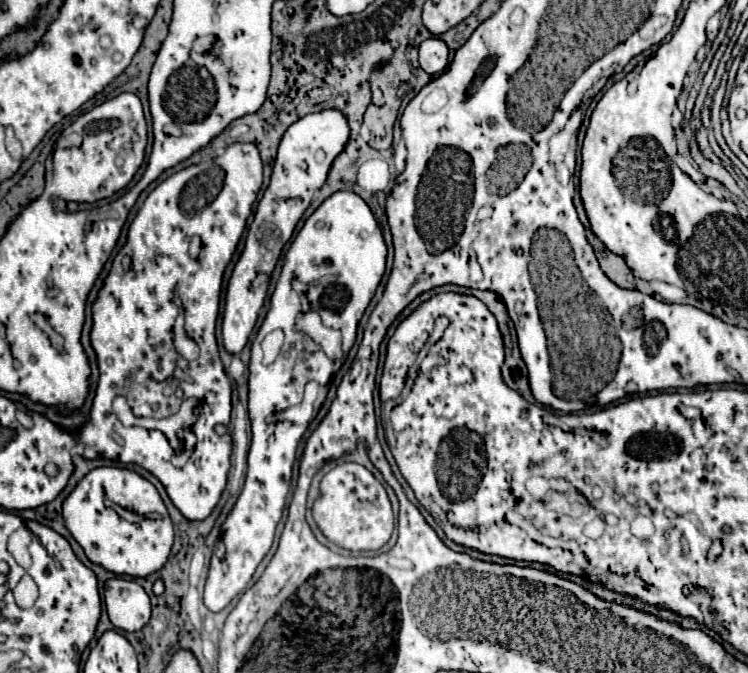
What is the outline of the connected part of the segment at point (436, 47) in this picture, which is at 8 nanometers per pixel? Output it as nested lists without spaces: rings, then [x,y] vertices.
[[[438,37],[426,39],[420,45],[420,67],[426,73],[442,73],[448,65],[448,47]]]

